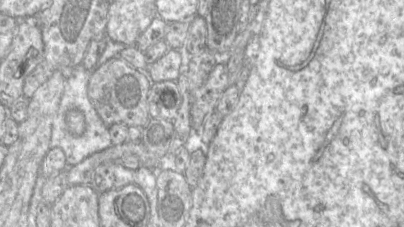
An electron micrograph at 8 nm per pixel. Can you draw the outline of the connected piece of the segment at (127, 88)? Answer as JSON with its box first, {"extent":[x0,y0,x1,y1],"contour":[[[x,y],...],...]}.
{"extent":[88,57,153,127],"contour":[[[113,57],[94,71],[88,83],[88,97],[106,126],[124,124],[128,127],[144,127],[151,118],[147,96],[153,82],[146,72],[130,66],[119,57]]]}

